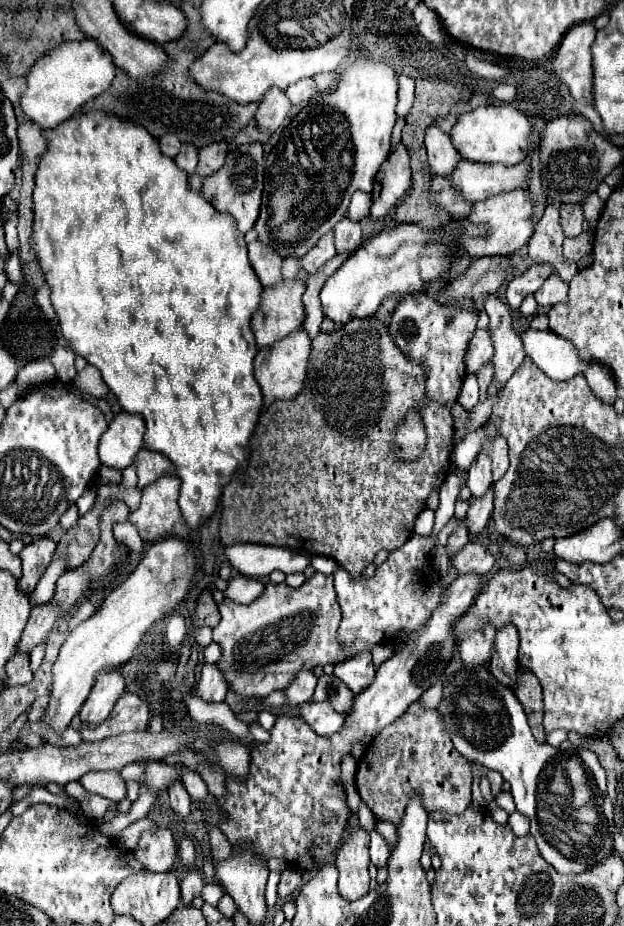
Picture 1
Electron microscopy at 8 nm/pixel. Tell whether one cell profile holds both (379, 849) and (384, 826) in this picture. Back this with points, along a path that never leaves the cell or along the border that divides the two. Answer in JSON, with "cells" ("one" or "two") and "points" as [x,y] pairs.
{"cells":"two","points":[[375,828],[378,829],[378,831],[387,839],[387,842],[389,843],[391,850]]}

